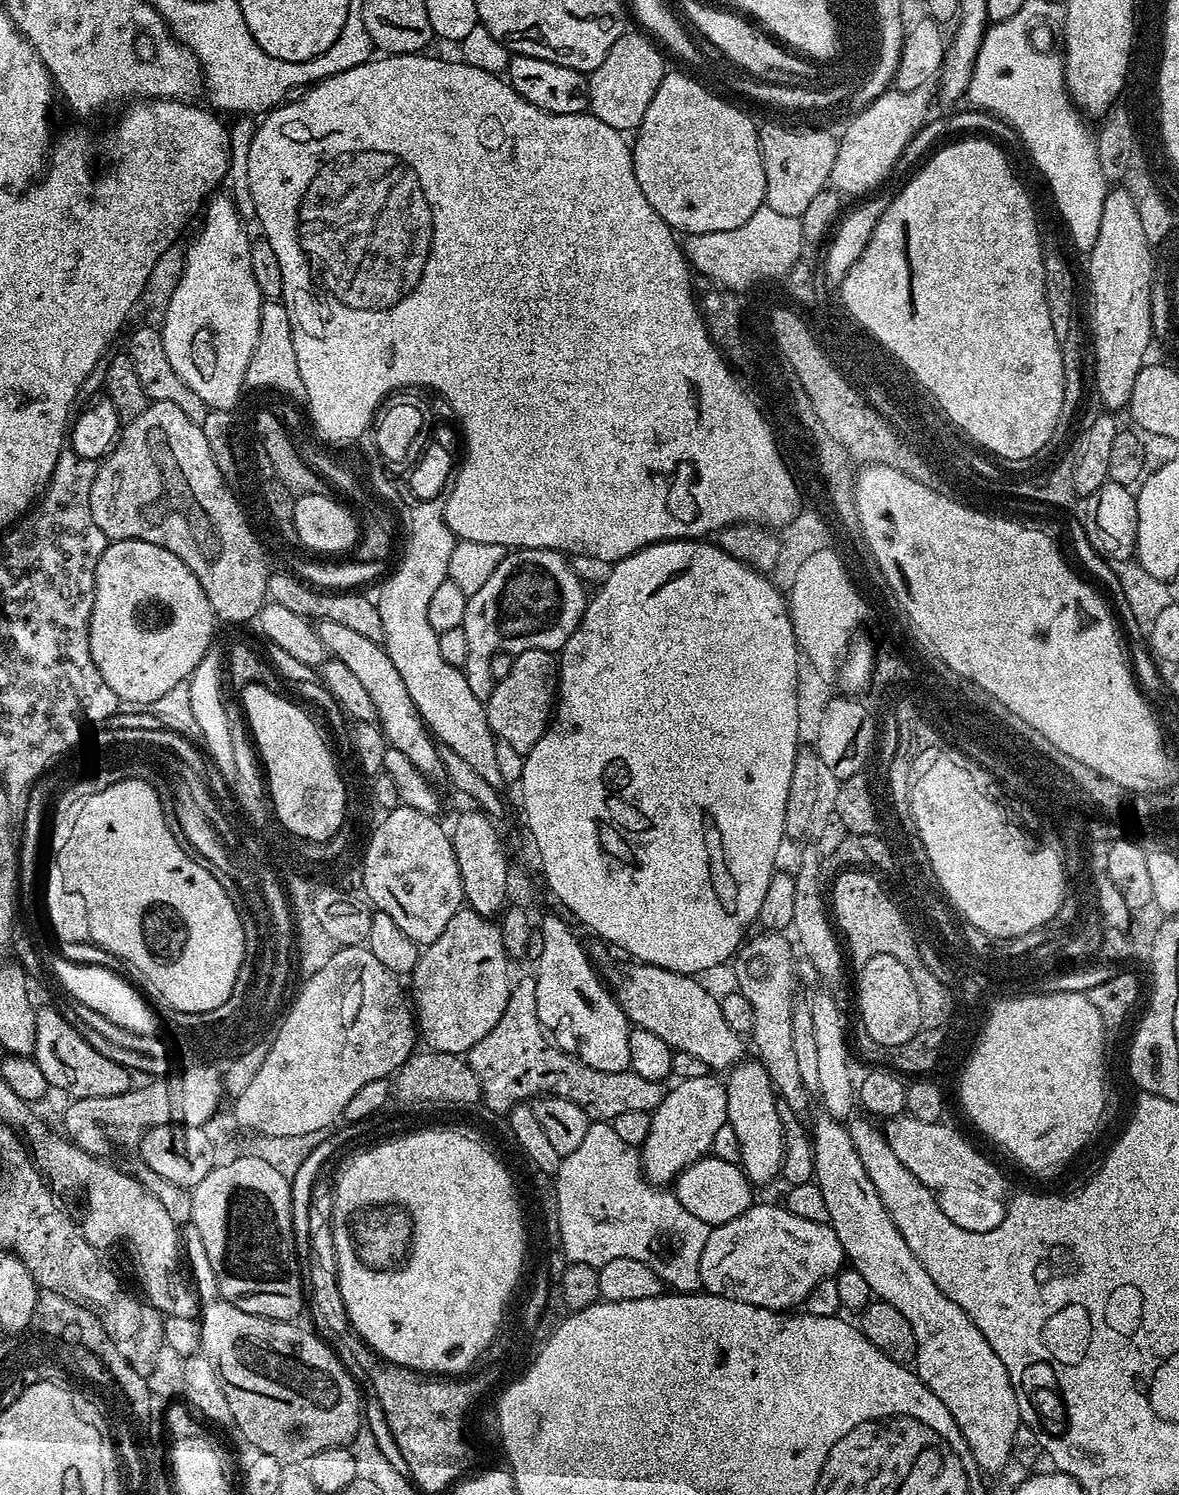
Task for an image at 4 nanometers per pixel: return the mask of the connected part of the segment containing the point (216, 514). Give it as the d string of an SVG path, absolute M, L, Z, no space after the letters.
M153 400L138 418L123 425L112 451L99 461L94 486L90 488L90 514L94 514L98 530L102 530L109 541L141 540L170 550L170 554L177 556L198 578L217 621L240 624L243 620L255 621L266 603L268 580L257 575L266 558L245 528L240 508L232 504L232 496L228 496L224 484L220 484L220 475L224 472L225 469L214 462L203 427L190 422L174 402Z

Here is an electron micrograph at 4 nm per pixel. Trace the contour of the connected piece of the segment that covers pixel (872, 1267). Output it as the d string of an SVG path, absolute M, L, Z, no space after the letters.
M820 1114L816 1125L811 1125L810 1139L814 1154L814 1182L822 1190L822 1198L826 1198L826 1210L830 1210L830 1224L837 1234L847 1263L870 1285L873 1297L888 1300L906 1322L910 1322L912 1337L916 1340L916 1359L914 1371L930 1391L950 1410L950 1418L962 1430L962 1438L966 1438L966 1446L970 1446L970 1454L974 1454L974 1462L978 1462L981 1473L1000 1472L1012 1460L1012 1443L1014 1430L1021 1424L1018 1414L1018 1398L1014 1398L1014 1386L1010 1382L1010 1374L1006 1374L1006 1366L1002 1366L1002 1358L990 1350L990 1342L982 1338L982 1330L974 1326L974 1322L926 1274L926 1266L914 1258L914 1250L906 1246L906 1238L894 1226L894 1218L882 1206L882 1198L878 1198L878 1190L874 1190L874 1182L870 1182L870 1174L866 1174L866 1166L862 1166L862 1158L858 1158L858 1150L852 1141L852 1135L839 1119L827 1114Z

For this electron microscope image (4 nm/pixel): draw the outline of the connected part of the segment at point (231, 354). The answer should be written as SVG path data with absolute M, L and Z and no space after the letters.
M213 195L207 201L202 212L204 229L197 234L193 244L187 245L185 268L162 319L162 331L166 356L186 386L190 386L190 390L194 390L194 394L198 394L198 398L202 398L209 409L235 409L240 404L240 391L246 388L244 379L254 358L254 346L258 346L260 315L265 299L260 295L258 282L254 282L249 229L241 220L233 197L220 195Z

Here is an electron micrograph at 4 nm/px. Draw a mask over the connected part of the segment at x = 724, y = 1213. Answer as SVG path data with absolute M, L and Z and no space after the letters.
M711 1154L703 1156L689 1168L683 1168L674 1181L674 1194L694 1218L702 1218L709 1226L724 1224L738 1218L754 1203L754 1185L739 1164L722 1162L722 1158Z

